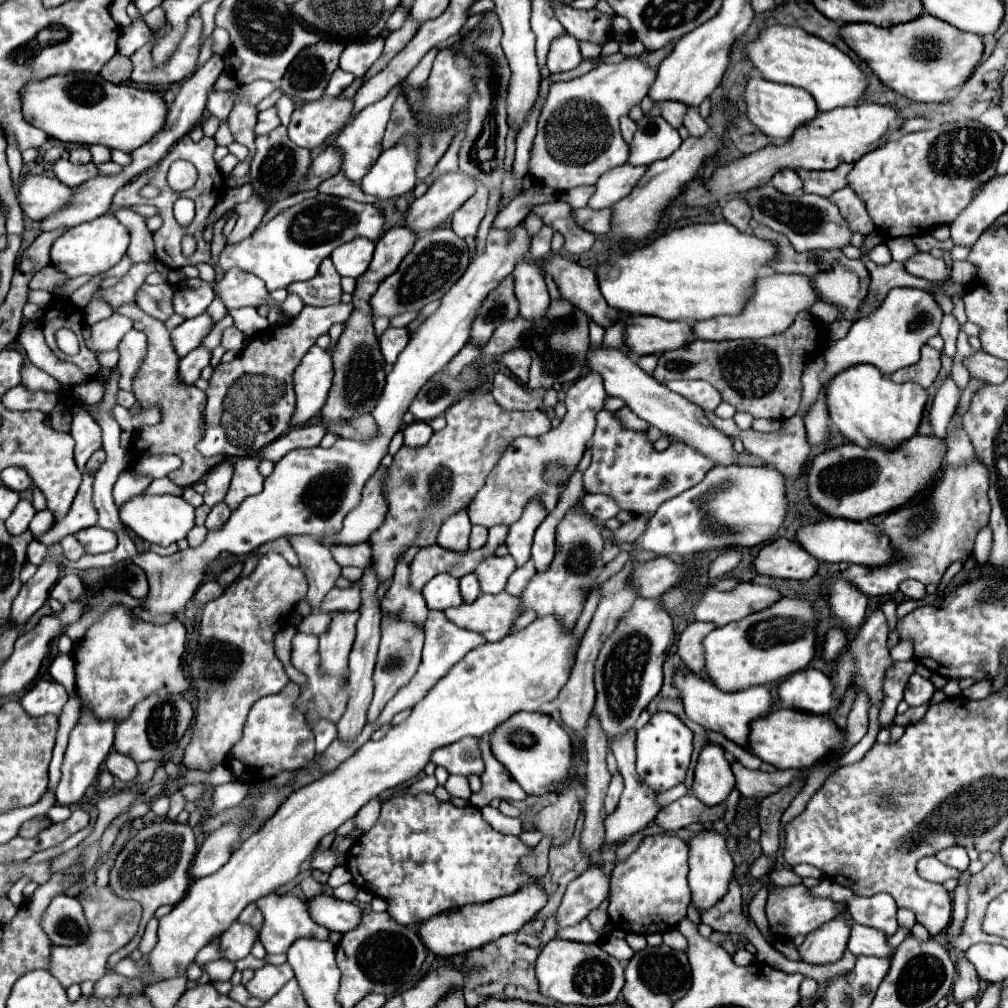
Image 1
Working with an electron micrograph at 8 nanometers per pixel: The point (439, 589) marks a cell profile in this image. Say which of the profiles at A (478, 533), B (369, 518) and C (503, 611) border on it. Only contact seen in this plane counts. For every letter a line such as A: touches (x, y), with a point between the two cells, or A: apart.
A: apart
B: apart
C: touches (452, 606)

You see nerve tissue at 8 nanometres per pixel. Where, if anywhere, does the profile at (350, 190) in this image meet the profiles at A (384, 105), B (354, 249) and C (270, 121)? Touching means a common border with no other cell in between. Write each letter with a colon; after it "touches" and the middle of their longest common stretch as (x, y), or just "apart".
A: touches (348, 177)
B: apart
C: apart

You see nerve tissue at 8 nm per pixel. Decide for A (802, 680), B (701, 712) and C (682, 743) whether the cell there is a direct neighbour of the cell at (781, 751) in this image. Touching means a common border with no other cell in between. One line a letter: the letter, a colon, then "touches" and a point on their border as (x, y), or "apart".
A: touches (804, 710)
B: touches (751, 722)
C: apart

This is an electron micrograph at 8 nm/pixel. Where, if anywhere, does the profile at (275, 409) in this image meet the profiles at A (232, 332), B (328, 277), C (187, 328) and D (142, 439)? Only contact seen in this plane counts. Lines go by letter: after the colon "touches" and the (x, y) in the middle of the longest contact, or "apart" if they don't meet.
A: touches (246, 345)
B: touches (323, 306)
C: apart
D: touches (203, 434)

